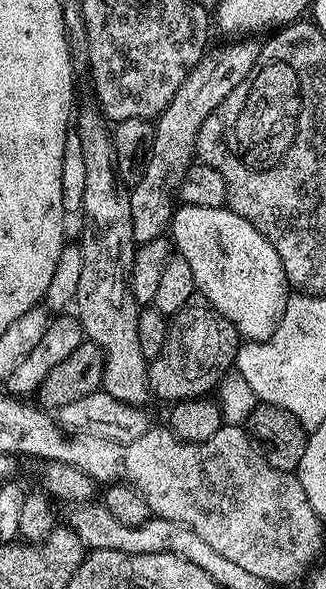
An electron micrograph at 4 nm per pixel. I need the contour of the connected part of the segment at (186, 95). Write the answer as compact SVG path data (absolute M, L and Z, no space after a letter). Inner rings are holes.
M258 40L233 41L218 49L210 48L201 56L201 61L190 71L187 79L183 79L169 106L156 118L145 168L141 171L139 183L129 189L134 242L155 239L170 228L175 212L174 197L185 170L194 164L197 135L203 119L207 119L207 115L211 115L211 111L215 111L215 107L219 107L219 103L223 103L223 99L227 99L227 95L231 95L231 91L235 91L243 79L247 79L253 64L259 59L261 47L262 42Z

